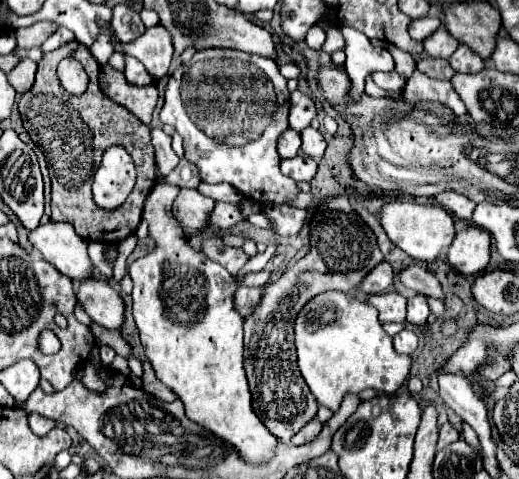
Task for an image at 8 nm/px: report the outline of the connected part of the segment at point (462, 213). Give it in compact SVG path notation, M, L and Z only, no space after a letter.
M453 191L439 193L435 199L437 199L437 203L439 203L441 207L445 207L449 213L453 213L457 219L463 219L463 221L471 221L473 209L477 207L477 203L473 203L473 201L467 199L465 195L453 193Z

